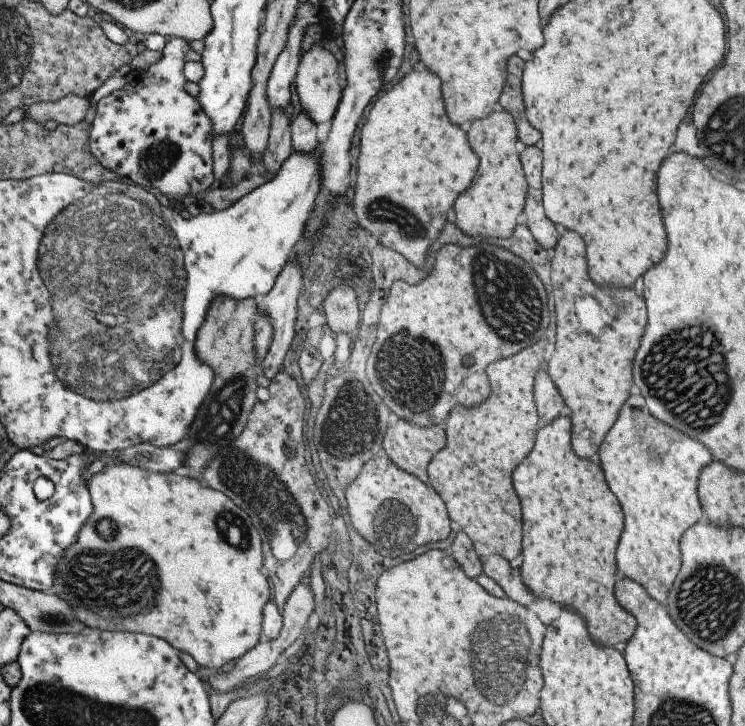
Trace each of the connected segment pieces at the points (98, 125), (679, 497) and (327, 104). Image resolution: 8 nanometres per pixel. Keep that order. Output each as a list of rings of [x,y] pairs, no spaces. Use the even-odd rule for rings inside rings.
[[[176,36],[167,38],[157,62],[147,69],[131,70],[125,87],[111,92],[94,104],[95,117],[91,120],[88,134],[89,152],[103,168],[115,172],[118,178],[143,187],[155,197],[163,194],[168,199],[184,200],[194,197],[197,192],[207,191],[215,180],[211,158],[211,122],[201,110],[197,98],[190,96],[183,88],[187,80],[181,68],[187,50],[188,40]]]
[[[639,394],[629,396],[623,402],[623,408],[619,410],[619,416],[615,424],[609,428],[609,432],[599,445],[599,464],[605,474],[605,482],[609,490],[615,494],[623,508],[623,530],[617,542],[615,562],[619,576],[635,580],[649,598],[663,604],[667,598],[673,579],[679,570],[679,538],[681,534],[693,524],[704,518],[704,512],[698,501],[695,480],[697,474],[711,460],[709,450],[699,444],[697,440],[683,436],[681,432],[673,430],[671,426],[655,420],[647,408],[645,400]]]
[[[321,41],[312,44],[309,50],[300,56],[293,80],[294,101],[298,111],[303,110],[316,125],[329,122],[335,114],[343,87],[342,72],[342,64],[321,46]]]

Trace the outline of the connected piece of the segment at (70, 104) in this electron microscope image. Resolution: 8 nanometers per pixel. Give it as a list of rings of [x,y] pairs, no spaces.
[[[67,94],[55,102],[40,102],[26,106],[25,117],[44,124],[53,120],[59,125],[74,125],[81,121],[91,103],[87,96]]]

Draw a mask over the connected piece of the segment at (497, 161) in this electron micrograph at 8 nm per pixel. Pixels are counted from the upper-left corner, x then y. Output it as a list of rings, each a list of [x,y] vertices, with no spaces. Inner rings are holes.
[[[497,110],[483,120],[473,120],[467,140],[473,152],[479,154],[479,168],[465,192],[453,204],[455,226],[463,234],[473,236],[501,236],[507,238],[515,228],[516,218],[522,212],[527,183],[518,153],[515,149],[516,126],[508,112]]]

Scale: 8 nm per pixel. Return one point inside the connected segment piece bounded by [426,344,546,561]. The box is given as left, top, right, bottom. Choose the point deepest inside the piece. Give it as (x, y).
(483, 444)

